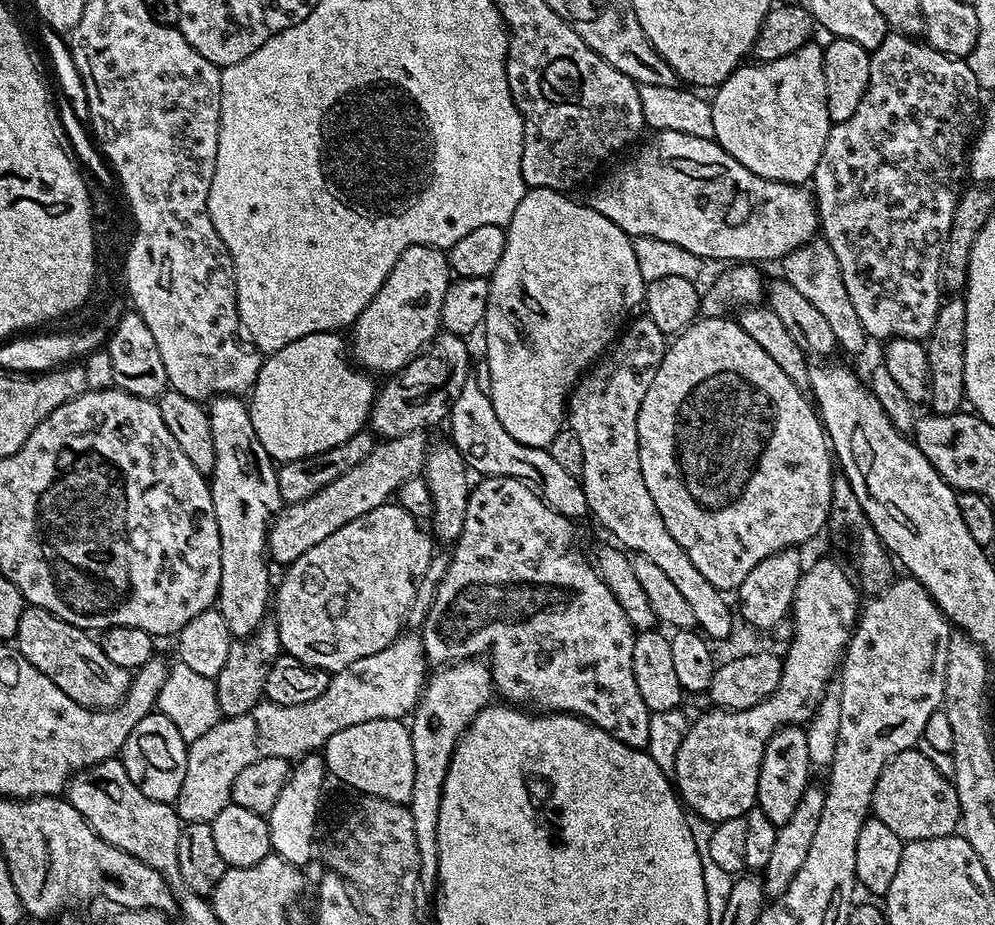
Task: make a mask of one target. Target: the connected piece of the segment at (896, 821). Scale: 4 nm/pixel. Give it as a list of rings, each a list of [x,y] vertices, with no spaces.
[[[908,748],[885,764],[872,794],[871,815],[886,822],[902,841],[953,835],[960,822],[958,794],[951,779],[934,766],[931,755]]]

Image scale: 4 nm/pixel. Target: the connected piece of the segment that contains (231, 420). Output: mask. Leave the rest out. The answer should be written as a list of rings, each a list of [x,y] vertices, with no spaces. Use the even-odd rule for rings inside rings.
[[[216,396],[207,405],[208,417],[210,418],[210,434],[214,434],[214,470],[210,477],[210,487],[212,489],[212,501],[214,502],[214,518],[218,518],[218,538],[220,539],[220,557],[222,558],[222,578],[220,579],[220,589],[216,595],[215,607],[226,618],[226,626],[231,630],[233,637],[248,638],[253,635],[252,631],[264,620],[264,611],[270,608],[270,588],[268,592],[268,564],[270,565],[270,529],[282,507],[282,501],[278,494],[278,478],[276,477],[277,465],[270,454],[258,442],[254,434],[254,422],[248,413],[248,405],[238,396]]]

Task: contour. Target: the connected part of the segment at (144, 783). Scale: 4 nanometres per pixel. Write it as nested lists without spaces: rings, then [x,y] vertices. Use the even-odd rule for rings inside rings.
[[[153,711],[126,738],[119,759],[126,766],[126,774],[130,774],[130,782],[146,794],[154,802],[172,804],[178,798],[178,790],[182,790],[182,778],[186,778],[186,758],[188,744],[178,734],[173,723],[161,712]]]

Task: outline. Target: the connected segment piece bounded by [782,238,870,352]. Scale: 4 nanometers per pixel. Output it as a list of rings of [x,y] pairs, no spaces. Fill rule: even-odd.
[[[822,238],[809,240],[807,244],[798,246],[798,250],[784,257],[782,267],[783,279],[788,280],[790,286],[795,286],[803,296],[810,298],[810,302],[814,302],[814,307],[828,319],[829,325],[834,329],[837,345],[848,352],[862,351],[864,343],[869,343],[870,337],[865,334],[858,313],[850,303],[850,294],[846,294],[846,282],[842,282],[838,258],[834,258],[834,250],[830,250],[828,243]]]

